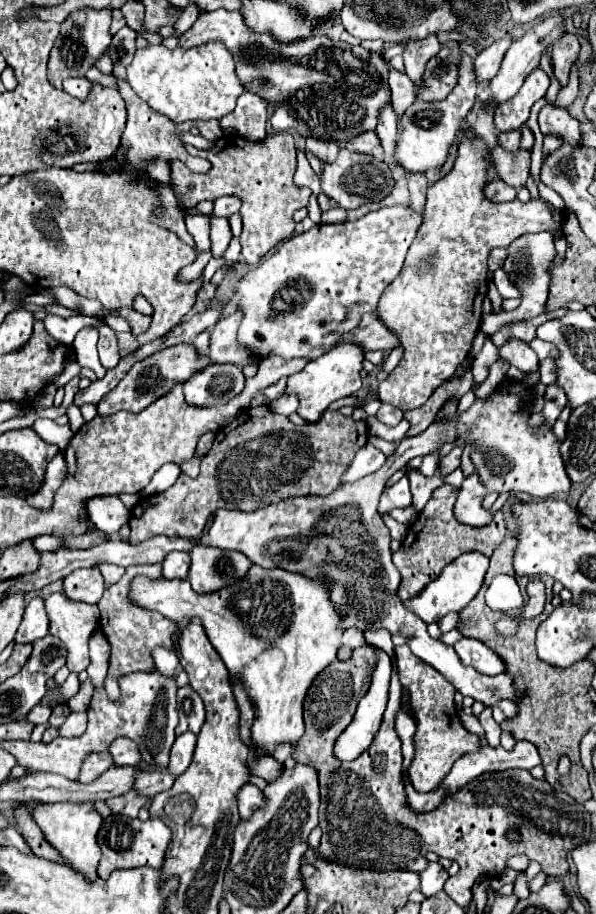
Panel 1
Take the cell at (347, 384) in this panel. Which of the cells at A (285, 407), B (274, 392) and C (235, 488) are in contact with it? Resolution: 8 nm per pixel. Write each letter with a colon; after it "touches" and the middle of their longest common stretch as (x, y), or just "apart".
A: touches (297, 397)
B: touches (285, 386)
C: touches (319, 418)

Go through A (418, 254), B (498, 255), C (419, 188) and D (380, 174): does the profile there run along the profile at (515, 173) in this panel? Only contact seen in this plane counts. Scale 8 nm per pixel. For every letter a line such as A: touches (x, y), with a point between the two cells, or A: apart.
A: touches (491, 154)
B: apart
C: apart
D: apart

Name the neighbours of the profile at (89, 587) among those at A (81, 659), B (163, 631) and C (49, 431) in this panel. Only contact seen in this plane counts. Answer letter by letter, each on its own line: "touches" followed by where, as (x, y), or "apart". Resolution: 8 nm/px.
A: touches (77, 600)
B: touches (102, 595)
C: apart

